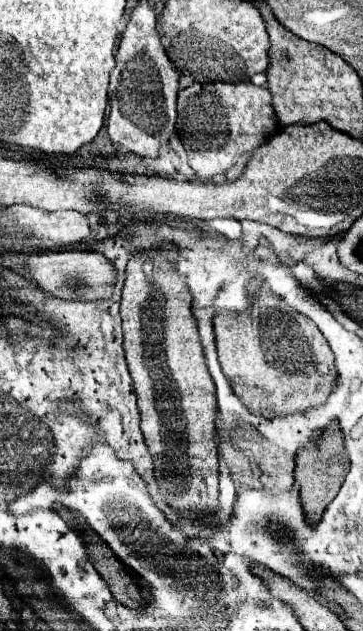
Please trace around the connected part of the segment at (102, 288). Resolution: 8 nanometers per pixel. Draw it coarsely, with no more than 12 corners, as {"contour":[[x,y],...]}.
{"contour":[[65,249],[19,259],[59,299],[113,295],[117,271],[99,253]]}

